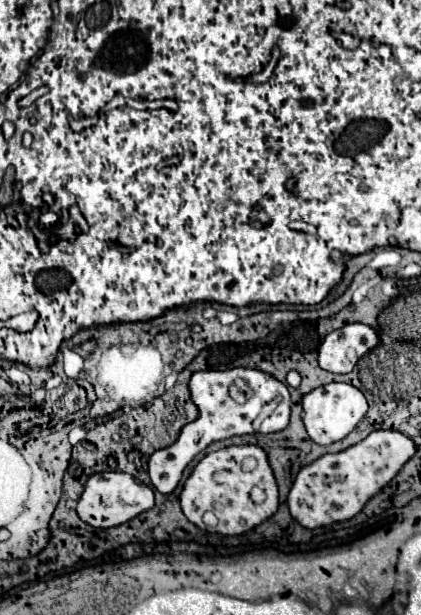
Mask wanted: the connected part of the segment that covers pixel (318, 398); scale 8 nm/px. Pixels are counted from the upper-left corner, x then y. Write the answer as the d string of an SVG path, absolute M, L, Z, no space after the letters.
M328 383L302 395L302 409L304 425L310 439L318 445L330 445L334 441L344 439L362 421L368 411L368 402L360 389L348 383Z

